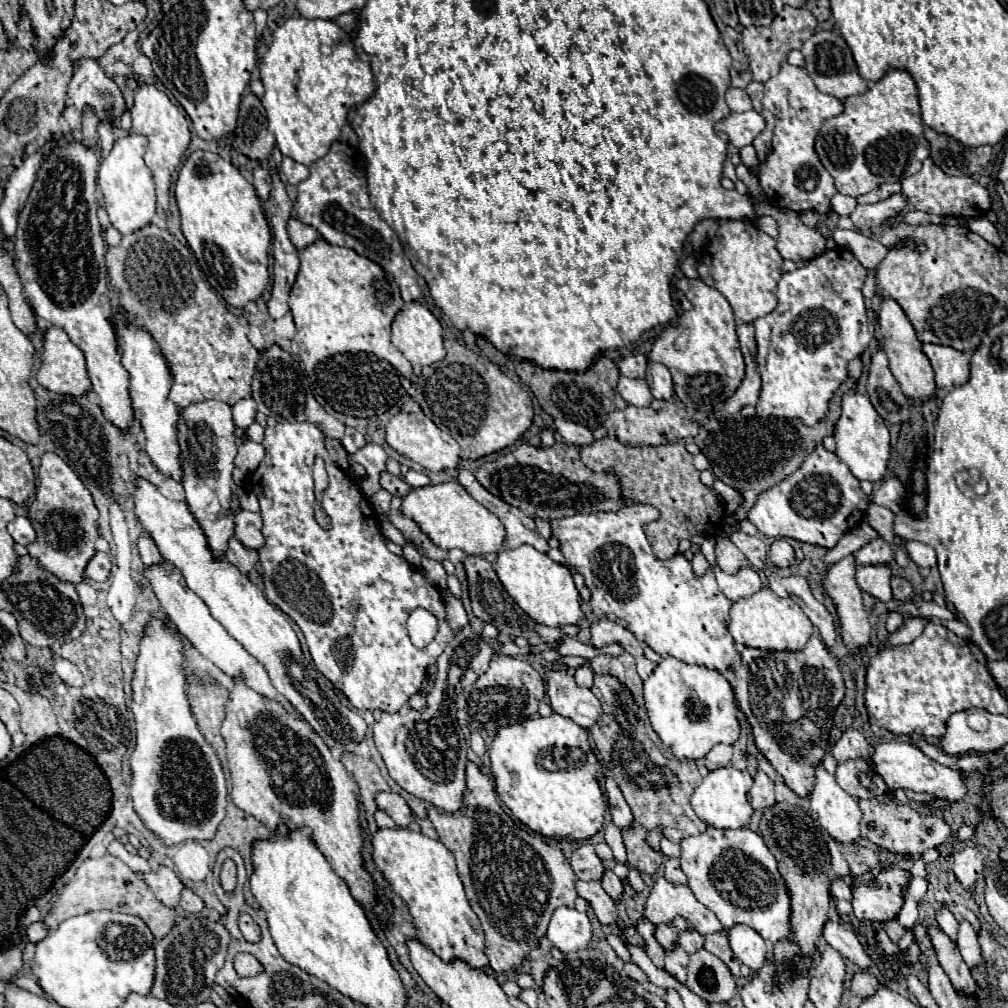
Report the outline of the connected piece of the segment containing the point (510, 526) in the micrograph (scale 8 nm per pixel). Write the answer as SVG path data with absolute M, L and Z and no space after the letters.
M461 469L459 475L457 475L457 481L467 489L467 493L475 501L479 501L483 507L487 507L491 513L495 513L501 519L501 523L503 523L503 527L507 531L507 545L511 549L521 547L525 543L533 545L537 551L543 551L543 553L547 553L551 549L547 539L543 539L539 535L539 531L535 527L535 521L531 517L523 515L523 511L519 511L517 507L501 501L499 497L495 497L487 489L483 489L479 485L479 481L473 477L471 471Z

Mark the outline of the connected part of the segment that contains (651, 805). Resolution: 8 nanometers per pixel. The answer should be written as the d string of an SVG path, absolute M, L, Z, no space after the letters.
M595 675L593 693L601 701L603 715L589 729L589 733L595 739L595 745L601 751L605 767L611 771L613 779L617 781L625 801L629 803L633 817L635 817L635 827L623 829L623 839L625 839L625 847L627 847L627 863L629 863L629 867L635 867L629 870L626 882L636 892L641 892L646 885L639 871L641 873L657 873L663 863L663 853L655 853L645 843L647 833L653 827L663 825L665 837L669 841L681 841L685 837L699 835L707 829L707 823L703 823L689 805L689 797L691 797L693 789L701 783L701 775L693 761L691 763L677 761L677 759L669 761L663 757L663 753L657 749L657 745L649 739L649 735L645 731L645 723L639 719L639 709L637 709L633 697L629 695L627 687L621 685L615 677Z

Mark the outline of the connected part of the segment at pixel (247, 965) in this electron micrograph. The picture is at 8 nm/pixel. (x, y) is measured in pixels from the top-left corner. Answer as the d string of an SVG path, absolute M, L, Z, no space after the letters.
M237 953L233 963L235 963L235 971L239 977L251 977L251 975L257 975L263 971L261 963L249 953Z

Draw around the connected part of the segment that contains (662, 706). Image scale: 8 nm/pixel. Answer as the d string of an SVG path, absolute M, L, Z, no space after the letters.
M665 657L645 681L643 695L649 721L659 735L663 749L677 759L701 759L713 745L733 745L739 739L741 729L735 695L729 681L719 671Z

